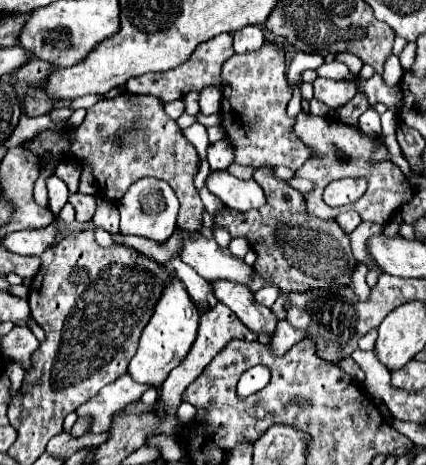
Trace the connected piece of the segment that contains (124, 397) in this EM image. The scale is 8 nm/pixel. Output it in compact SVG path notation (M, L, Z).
M128 373L106 385L96 397L88 399L78 407L78 417L88 417L90 433L106 433L112 425L112 419L126 403L134 403L148 391L150 385L136 383Z

